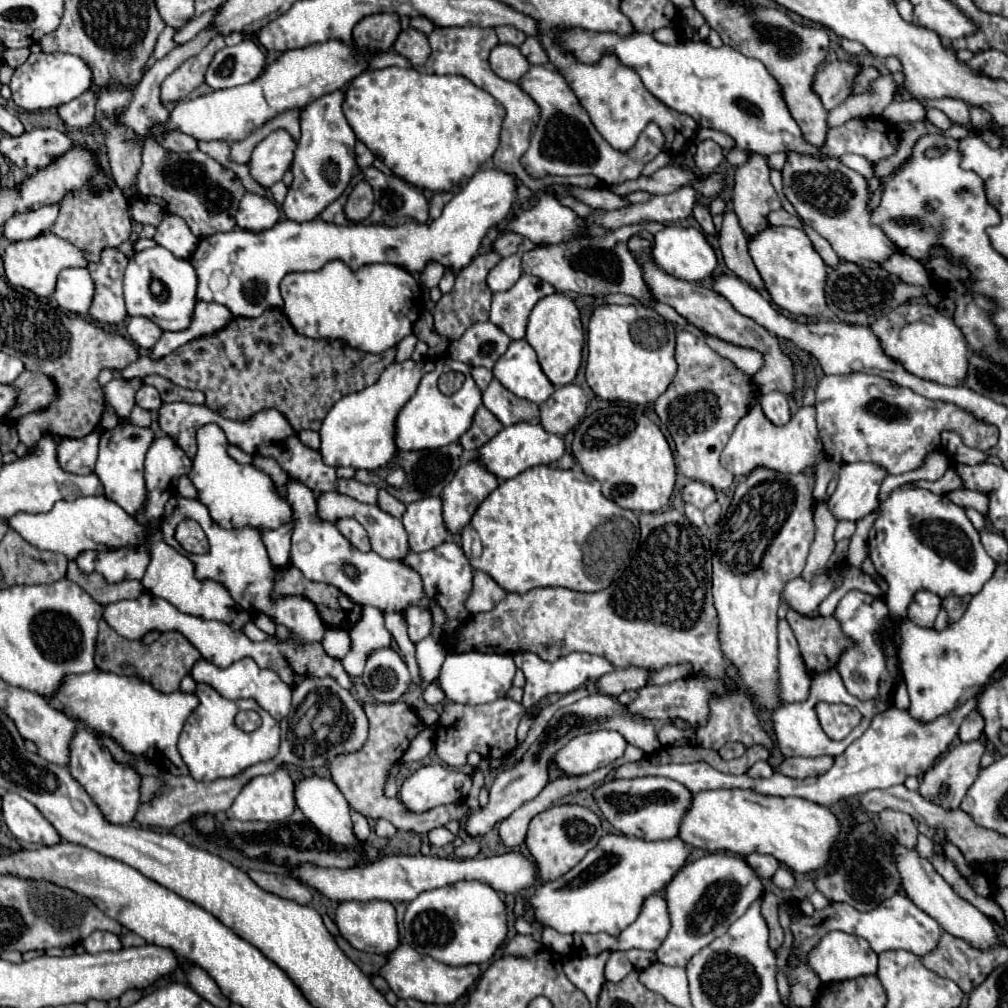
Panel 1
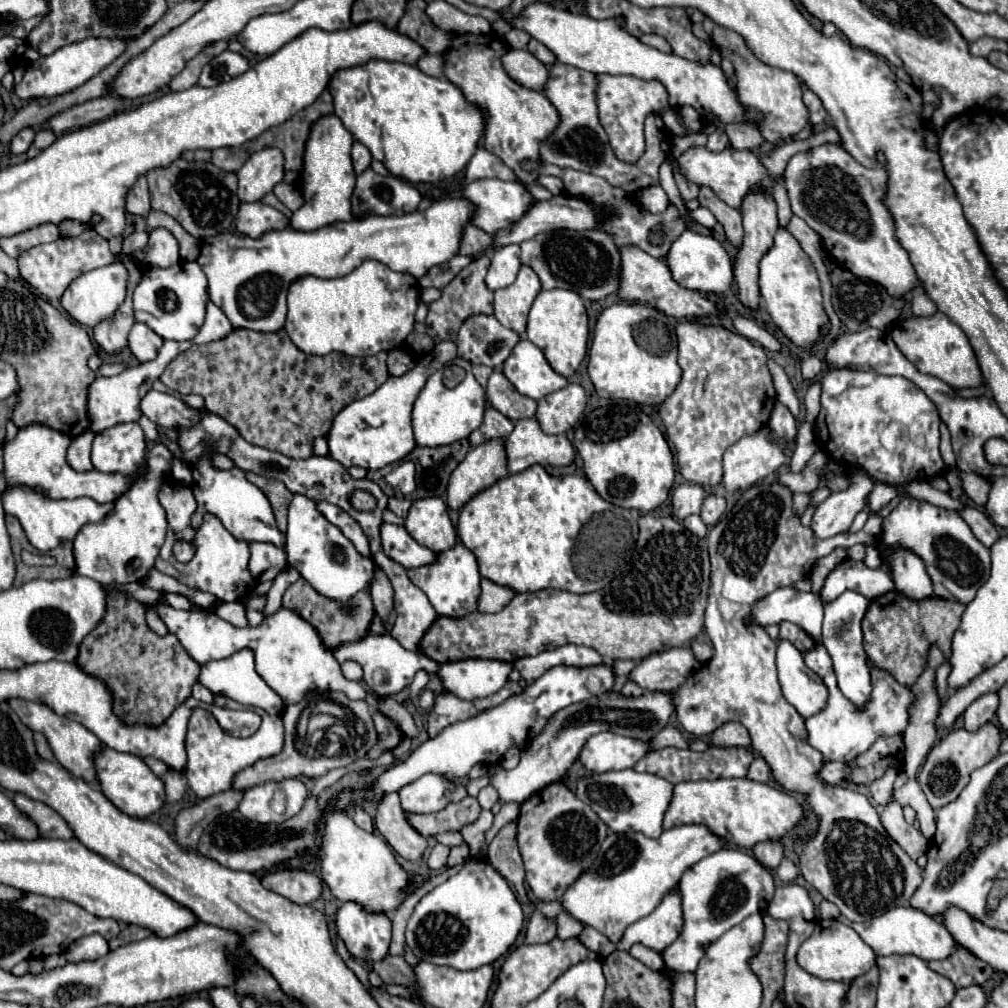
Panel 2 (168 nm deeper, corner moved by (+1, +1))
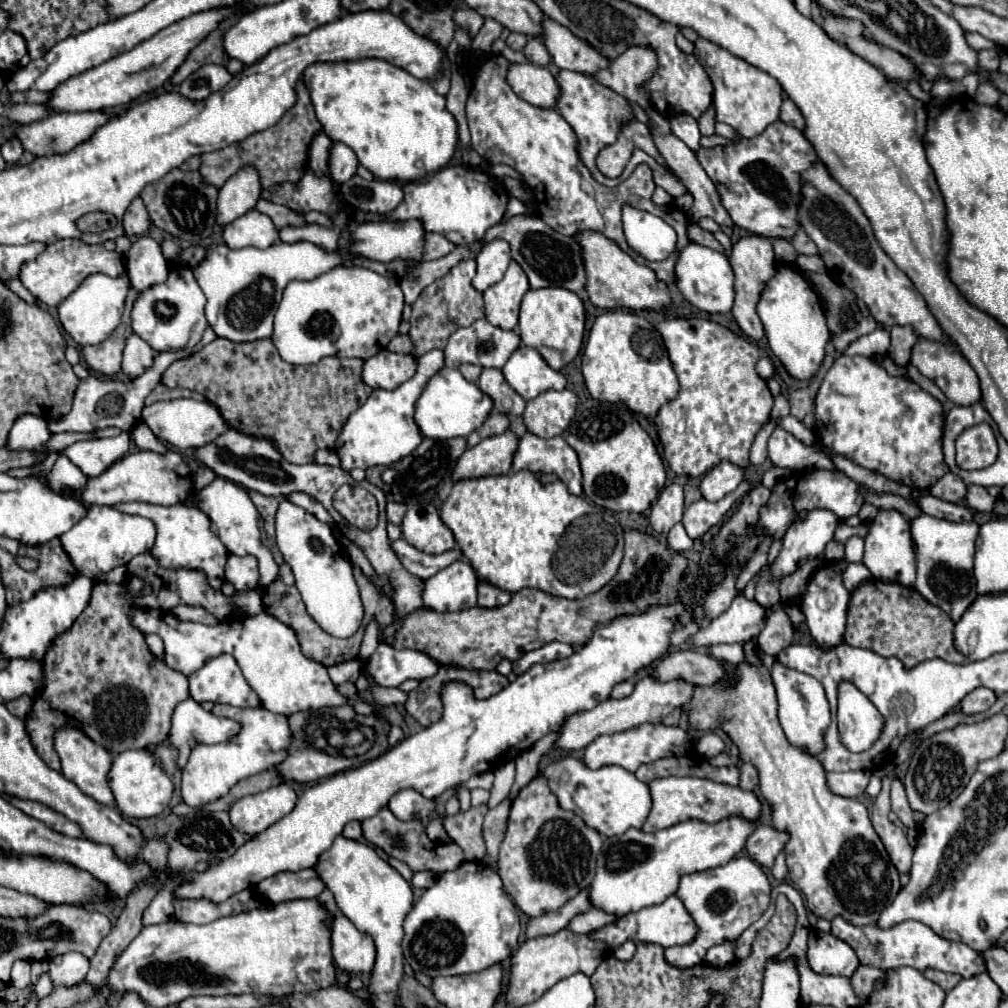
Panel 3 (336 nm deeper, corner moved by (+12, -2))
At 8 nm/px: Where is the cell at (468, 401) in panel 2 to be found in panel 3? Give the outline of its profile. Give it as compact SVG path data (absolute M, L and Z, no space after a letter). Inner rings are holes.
M442 367L426 385L422 397L416 403L416 423L420 433L430 439L452 439L452 437L468 437L472 431L480 429L490 411L494 409L494 401L478 389L478 385L466 381L458 369Z

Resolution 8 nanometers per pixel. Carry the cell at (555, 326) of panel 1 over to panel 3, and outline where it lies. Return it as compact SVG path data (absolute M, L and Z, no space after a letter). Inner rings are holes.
M528 289L522 297L520 305L520 337L528 347L534 347L540 351L544 361L560 371L564 365L568 365L580 351L582 339L584 339L584 303L576 293L570 293L568 289Z

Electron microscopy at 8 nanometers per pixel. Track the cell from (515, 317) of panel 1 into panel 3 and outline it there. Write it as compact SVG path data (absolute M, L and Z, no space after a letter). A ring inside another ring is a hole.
M510 261L504 279L484 291L486 319L500 329L514 329L518 325L520 301L528 289L526 273L516 261Z

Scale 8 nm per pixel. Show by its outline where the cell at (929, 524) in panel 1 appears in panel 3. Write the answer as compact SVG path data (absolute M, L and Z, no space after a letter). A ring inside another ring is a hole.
M920 515L912 521L912 537L916 545L916 559L918 559L918 579L916 589L930 601L932 605L938 605L948 617L956 623L960 621L962 613L972 605L976 593L976 581L974 581L974 539L978 535L978 523L976 521L946 521L936 519L930 515Z

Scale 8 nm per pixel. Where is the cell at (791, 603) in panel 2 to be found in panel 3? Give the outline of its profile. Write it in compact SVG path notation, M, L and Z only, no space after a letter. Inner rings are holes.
M738 595L724 613L702 625L690 637L690 643L696 647L710 647L716 643L744 643L756 637L764 625L764 607L756 601L744 599L744 595Z

